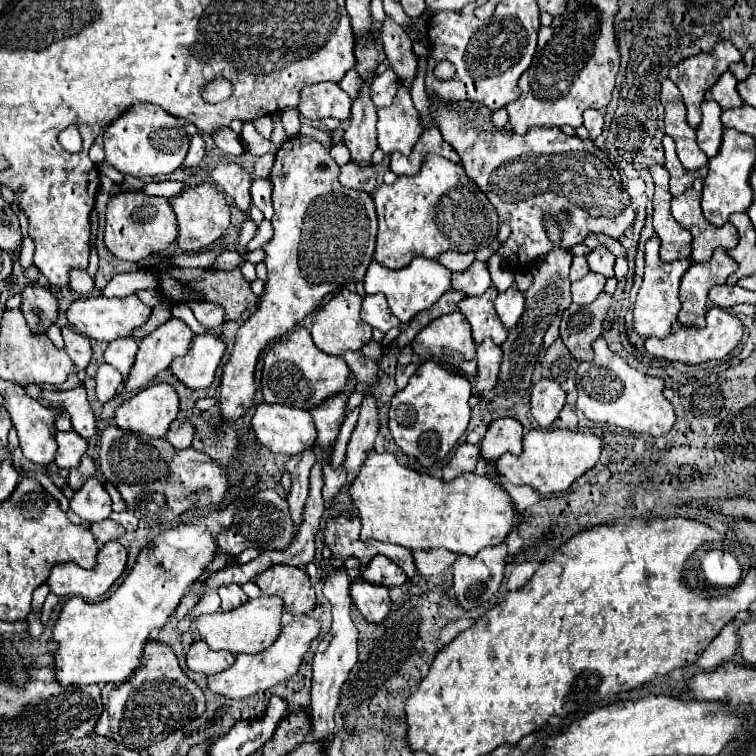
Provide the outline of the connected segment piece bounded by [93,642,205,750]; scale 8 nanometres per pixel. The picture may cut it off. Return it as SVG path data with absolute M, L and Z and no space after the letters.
M149 642L145 644L141 664L135 668L133 676L127 682L115 686L113 692L103 692L103 712L93 732L97 736L111 738L131 750L143 750L167 738L177 728L183 728L203 712L203 690L185 676L177 664L175 652L159 642Z

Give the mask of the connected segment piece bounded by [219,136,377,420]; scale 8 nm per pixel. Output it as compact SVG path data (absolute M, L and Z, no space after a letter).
M295 136L287 140L277 152L275 166L269 178L273 184L275 216L271 224L275 232L273 238L261 248L265 252L263 262L267 266L267 282L257 312L239 328L229 364L225 364L225 372L221 380L221 400L219 400L219 414L223 420L237 420L251 408L255 394L253 372L261 350L271 340L277 340L279 336L287 334L307 314L311 314L321 304L325 294L337 292L351 282L361 282L365 278L365 270L371 264L375 252L377 214L375 214L373 198L367 192L349 190L339 182L339 166L329 156L329 146L323 146L311 136Z

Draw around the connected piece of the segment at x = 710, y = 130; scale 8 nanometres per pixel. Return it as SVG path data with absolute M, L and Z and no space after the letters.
M703 102L701 104L703 120L697 128L697 142L699 148L707 154L707 158L713 158L719 148L721 148L721 138L723 138L723 124L721 124L721 106L717 102Z

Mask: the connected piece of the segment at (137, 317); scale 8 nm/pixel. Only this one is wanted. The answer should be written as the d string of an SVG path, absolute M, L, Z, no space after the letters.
M135 294L125 296L125 298L105 298L105 296L91 296L91 298L81 298L71 302L71 306L67 308L67 320L69 326L73 326L75 330L79 330L81 334L93 338L93 340L101 340L101 342L111 342L115 338L125 338L131 336L135 328L143 326L149 320L151 308L145 306Z

